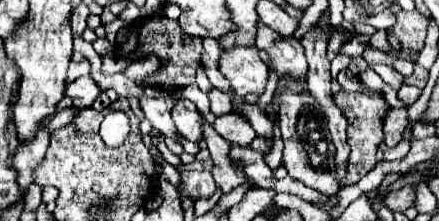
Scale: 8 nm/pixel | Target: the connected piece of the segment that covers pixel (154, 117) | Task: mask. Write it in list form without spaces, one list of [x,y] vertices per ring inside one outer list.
[[[160,94],[158,98],[152,96],[140,96],[140,106],[146,114],[146,120],[152,124],[152,128],[156,128],[158,132],[162,132],[164,136],[180,142],[182,136],[180,132],[176,132],[176,124],[172,124],[172,104],[176,104],[176,94]]]

